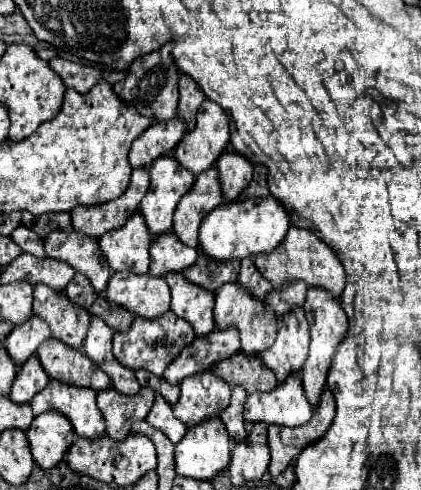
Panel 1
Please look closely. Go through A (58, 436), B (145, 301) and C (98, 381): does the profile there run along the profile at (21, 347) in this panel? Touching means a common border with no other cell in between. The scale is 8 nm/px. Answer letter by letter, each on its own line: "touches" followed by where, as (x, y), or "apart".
A: apart
B: apart
C: touches (41, 344)

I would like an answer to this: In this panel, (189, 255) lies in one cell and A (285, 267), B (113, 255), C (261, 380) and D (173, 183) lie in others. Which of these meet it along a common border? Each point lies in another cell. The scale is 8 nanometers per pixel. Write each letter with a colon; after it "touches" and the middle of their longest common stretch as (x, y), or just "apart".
A: apart
B: touches (149, 255)
C: apart
D: touches (162, 233)

